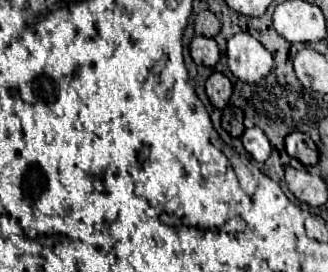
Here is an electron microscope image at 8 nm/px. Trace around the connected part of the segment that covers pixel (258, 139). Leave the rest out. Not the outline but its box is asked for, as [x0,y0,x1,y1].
[241,129,271,161]

